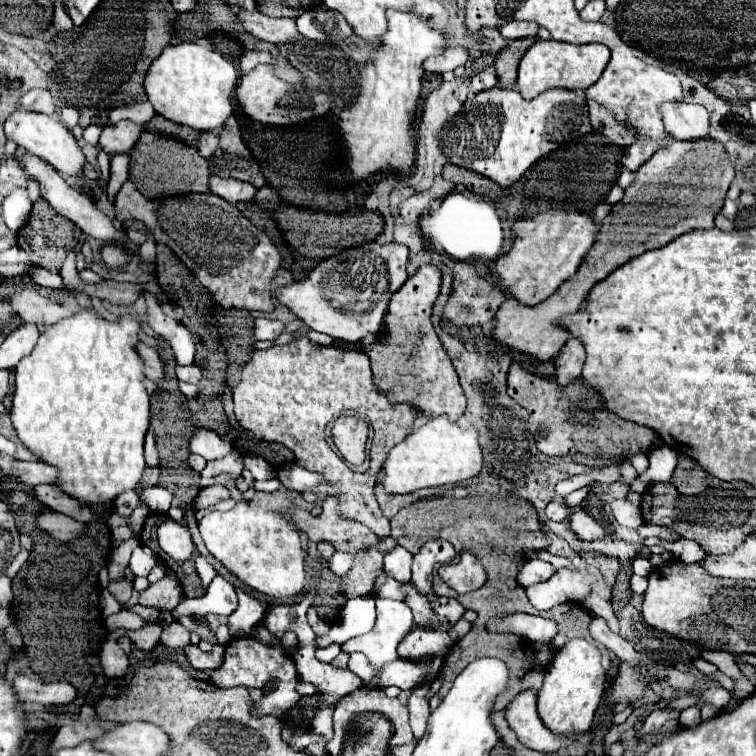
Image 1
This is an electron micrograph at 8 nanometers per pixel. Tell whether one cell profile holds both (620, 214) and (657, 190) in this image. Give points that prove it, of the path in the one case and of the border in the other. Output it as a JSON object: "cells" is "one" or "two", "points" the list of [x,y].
{"cells":"one","points":[[634,205]]}

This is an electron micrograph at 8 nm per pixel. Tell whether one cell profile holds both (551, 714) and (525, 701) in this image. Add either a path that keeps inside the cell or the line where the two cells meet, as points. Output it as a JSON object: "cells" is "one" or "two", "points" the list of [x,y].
{"cells":"two","points":[[536,693],[539,717],[541,717],[543,723],[553,733],[573,736],[577,733],[586,732]]}

